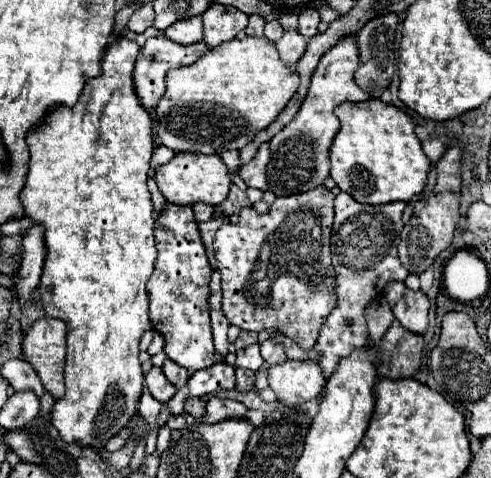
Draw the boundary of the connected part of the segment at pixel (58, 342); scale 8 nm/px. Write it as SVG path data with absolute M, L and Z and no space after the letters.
M41 317L23 337L25 361L31 361L43 387L55 397L65 395L63 363L65 363L67 325L61 319Z

